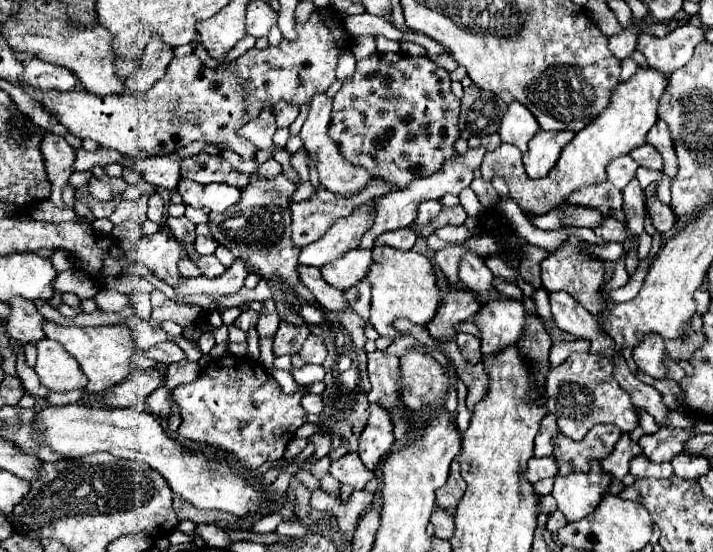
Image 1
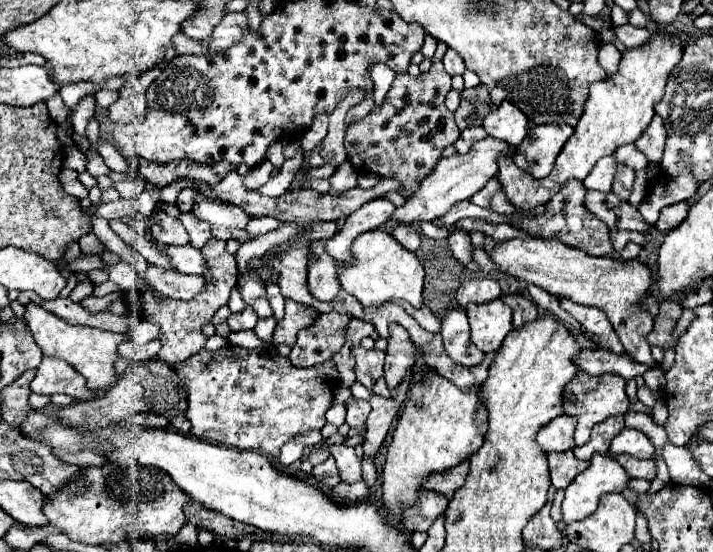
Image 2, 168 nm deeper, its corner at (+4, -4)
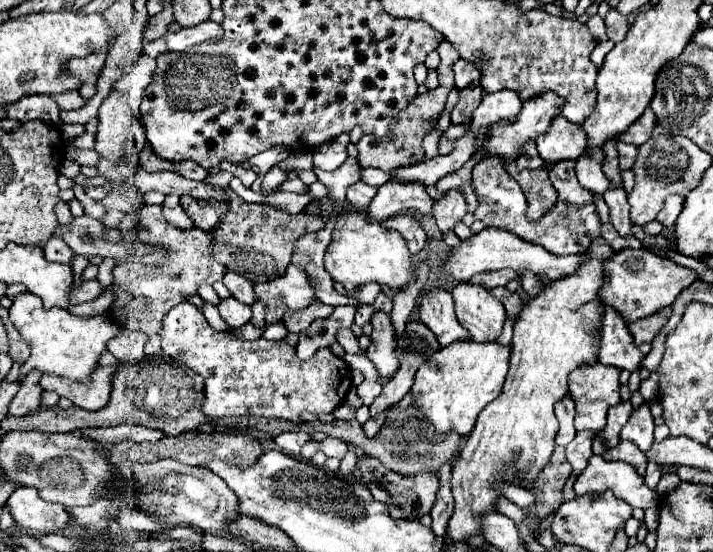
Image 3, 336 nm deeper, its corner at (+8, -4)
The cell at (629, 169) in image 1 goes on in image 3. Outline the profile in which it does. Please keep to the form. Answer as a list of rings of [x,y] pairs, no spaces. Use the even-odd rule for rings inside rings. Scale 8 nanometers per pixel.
[[[593,150],[591,156],[585,152],[577,166],[575,166],[577,174],[579,174],[579,184],[583,188],[587,188],[591,194],[599,194],[603,196],[609,188],[609,180],[603,174],[603,150]]]

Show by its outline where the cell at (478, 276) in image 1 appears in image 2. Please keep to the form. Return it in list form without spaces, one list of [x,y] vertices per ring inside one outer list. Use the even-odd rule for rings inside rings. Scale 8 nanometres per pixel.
[[[455,228],[449,236],[449,246],[451,246],[451,252],[453,256],[461,262],[461,264],[467,264],[471,260],[471,238],[469,238],[469,232],[461,230],[461,228]]]

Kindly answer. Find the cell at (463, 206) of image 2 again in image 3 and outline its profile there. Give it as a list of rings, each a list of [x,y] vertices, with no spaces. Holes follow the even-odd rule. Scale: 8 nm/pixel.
[[[387,182],[379,186],[375,198],[365,210],[367,222],[383,222],[391,216],[397,216],[401,212],[407,212],[409,208],[419,208],[425,216],[433,216],[433,204],[425,192],[423,184],[395,184]]]

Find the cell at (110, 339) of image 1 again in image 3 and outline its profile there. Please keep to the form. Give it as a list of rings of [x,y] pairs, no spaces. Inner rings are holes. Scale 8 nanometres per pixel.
[[[19,294],[9,308],[9,316],[13,324],[19,328],[21,336],[31,344],[31,356],[21,366],[21,380],[33,368],[57,376],[71,378],[75,382],[89,384],[95,366],[99,364],[99,356],[105,350],[107,342],[119,334],[119,326],[109,316],[95,318],[79,318],[69,314],[65,308],[45,308],[35,294]]]

